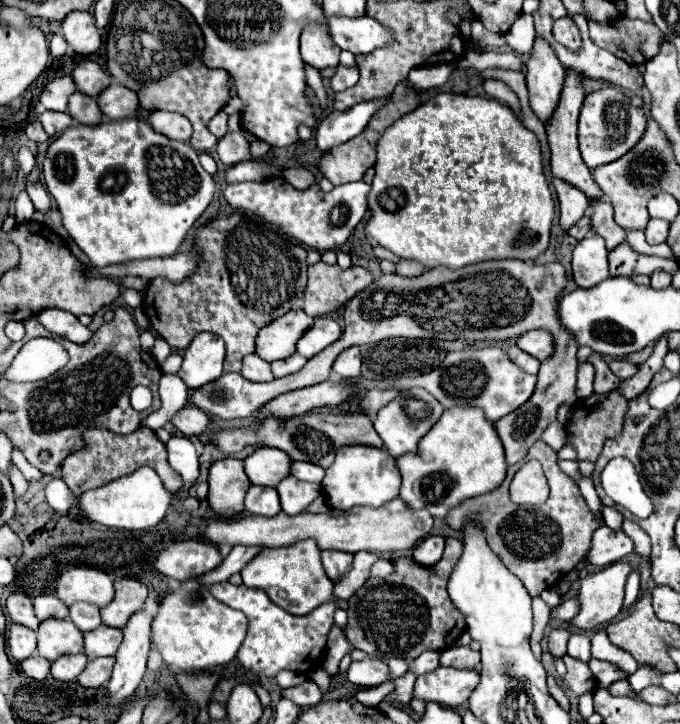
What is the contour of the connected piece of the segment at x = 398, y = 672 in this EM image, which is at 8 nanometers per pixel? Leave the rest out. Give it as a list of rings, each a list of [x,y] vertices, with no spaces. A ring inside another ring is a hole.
[[[389,659],[389,661],[391,676],[388,677],[388,681],[394,681],[408,670],[408,663],[404,659]]]

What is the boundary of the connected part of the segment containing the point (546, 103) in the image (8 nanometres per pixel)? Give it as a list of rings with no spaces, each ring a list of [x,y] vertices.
[[[536,37],[532,55],[526,63],[526,81],[530,93],[530,107],[542,123],[548,123],[548,119],[558,107],[564,77],[566,69],[552,53],[552,47],[544,39]]]

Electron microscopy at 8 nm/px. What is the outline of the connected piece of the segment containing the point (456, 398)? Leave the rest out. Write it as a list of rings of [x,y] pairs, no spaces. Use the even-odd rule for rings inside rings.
[[[484,347],[484,349],[464,349],[448,353],[442,365],[430,373],[416,377],[414,385],[430,391],[446,409],[450,407],[478,407],[484,411],[488,421],[498,421],[500,417],[512,413],[534,391],[536,377],[522,373],[506,355],[504,349]]]

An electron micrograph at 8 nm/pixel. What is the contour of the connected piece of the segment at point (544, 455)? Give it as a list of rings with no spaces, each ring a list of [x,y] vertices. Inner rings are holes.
[[[536,441],[524,461],[526,462],[527,459],[528,461],[540,459],[543,471],[546,471],[548,475],[550,497],[544,505],[516,505],[514,501],[510,501],[508,485],[514,473],[522,467],[522,463],[516,463],[508,467],[506,479],[500,487],[480,497],[464,501],[462,505],[458,505],[456,509],[448,513],[446,521],[452,529],[460,531],[466,515],[478,515],[484,525],[490,549],[502,559],[508,571],[514,573],[524,583],[528,593],[536,597],[544,589],[556,587],[558,581],[584,559],[584,553],[588,553],[590,537],[594,529],[600,527],[602,523],[592,515],[592,511],[588,513],[588,505],[578,485],[566,473],[560,471],[558,461],[556,461],[556,451],[550,445],[546,445],[544,441]]]

